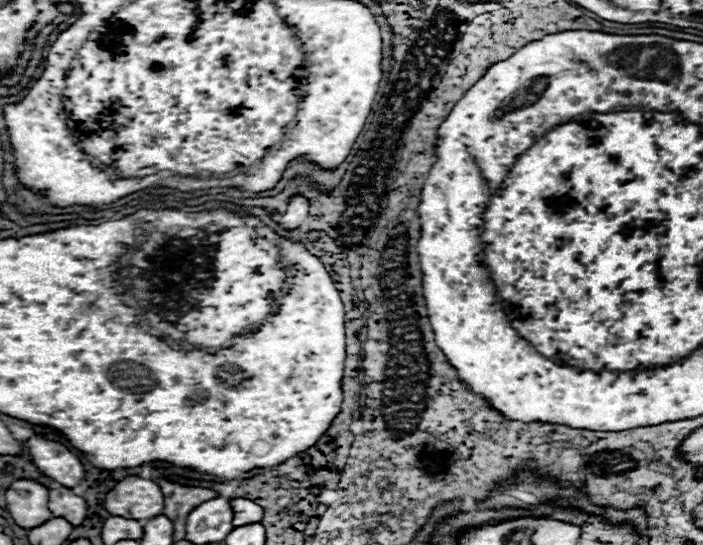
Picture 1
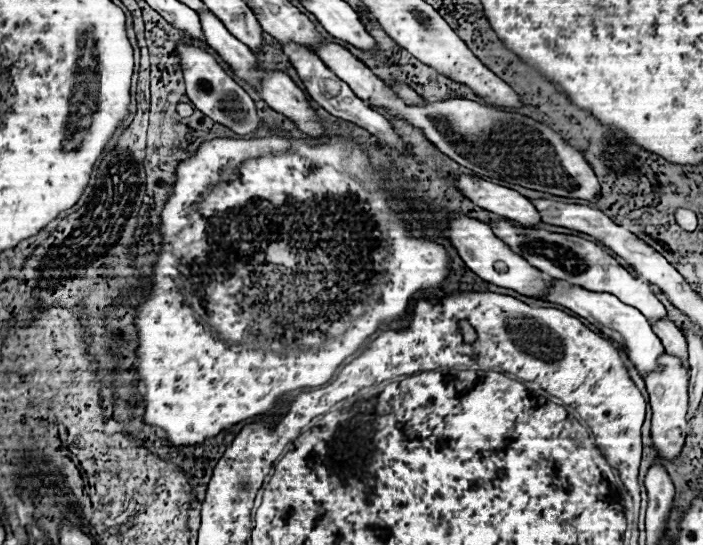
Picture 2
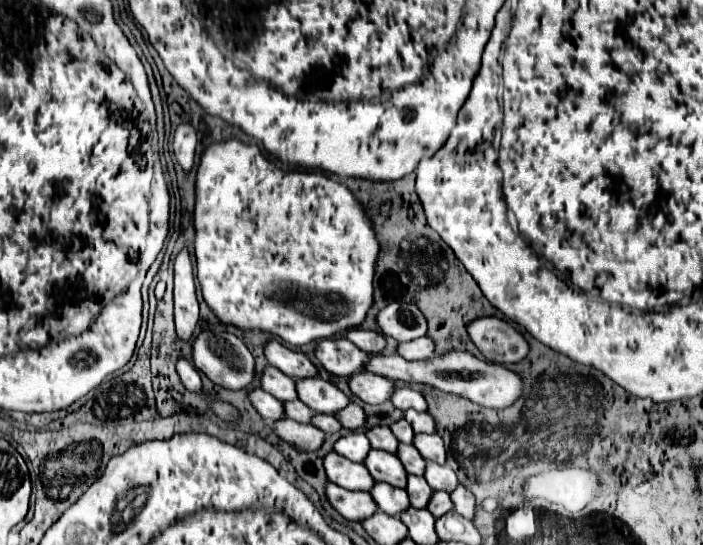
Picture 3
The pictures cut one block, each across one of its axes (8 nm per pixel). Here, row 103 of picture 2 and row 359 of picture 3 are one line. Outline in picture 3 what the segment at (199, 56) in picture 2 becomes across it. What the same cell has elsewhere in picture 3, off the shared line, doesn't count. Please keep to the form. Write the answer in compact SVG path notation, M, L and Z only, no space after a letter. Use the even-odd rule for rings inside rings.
M210 330L200 332L192 342L192 362L194 368L206 374L214 384L230 390L246 388L254 376L254 356L248 352L244 342L232 332L220 332L218 340L216 334Z

